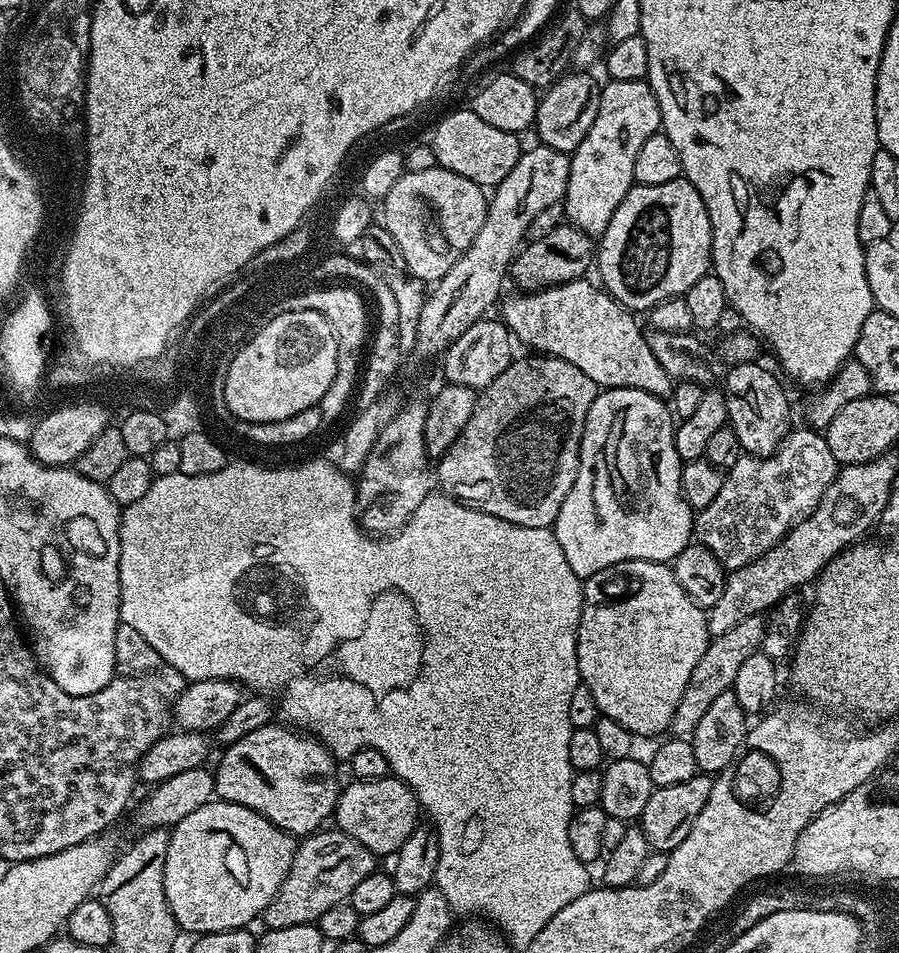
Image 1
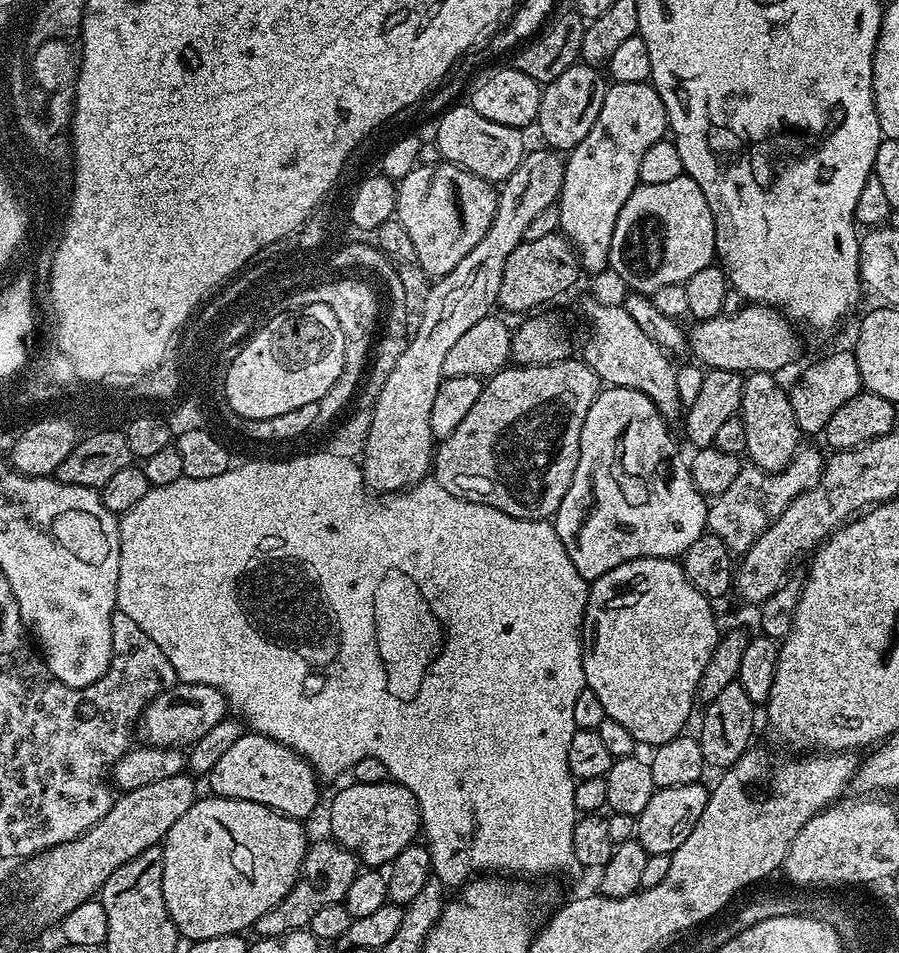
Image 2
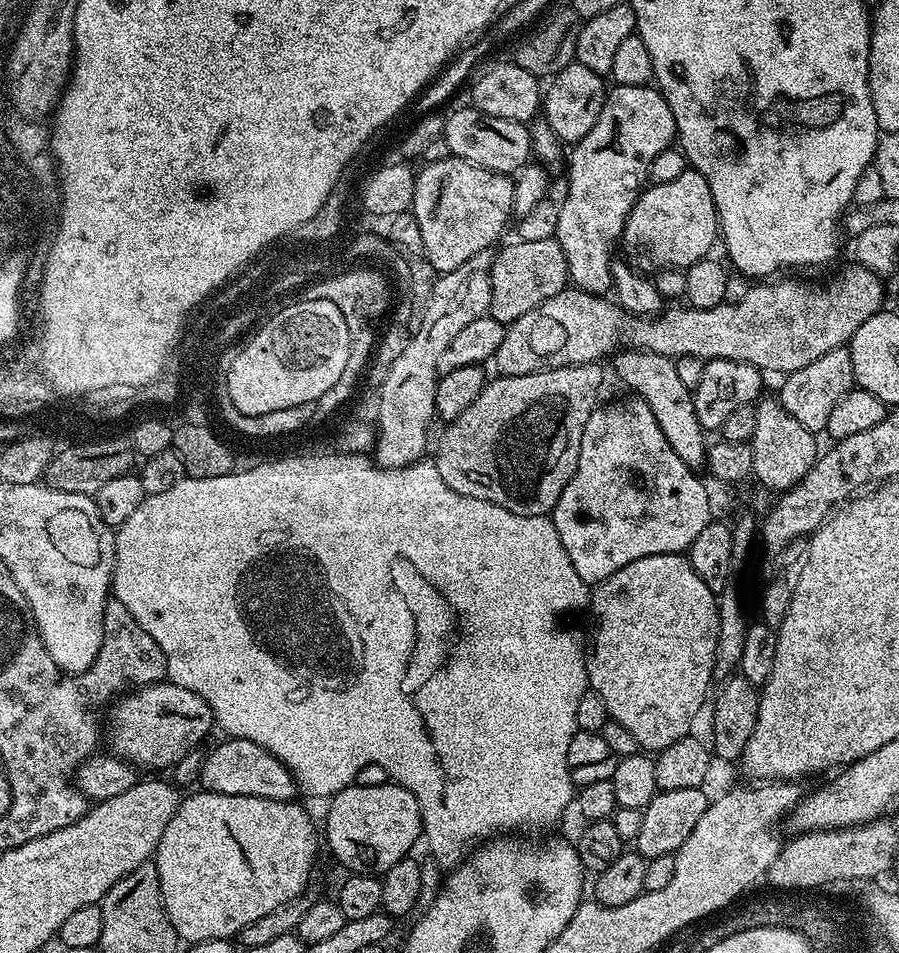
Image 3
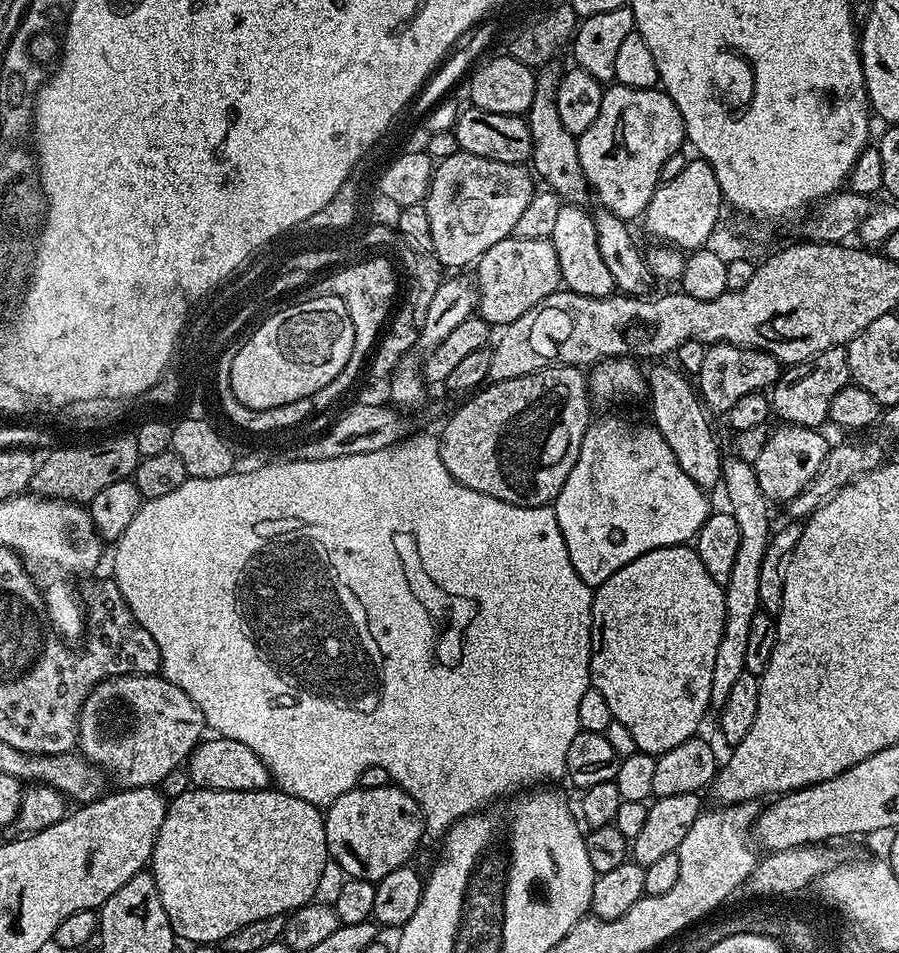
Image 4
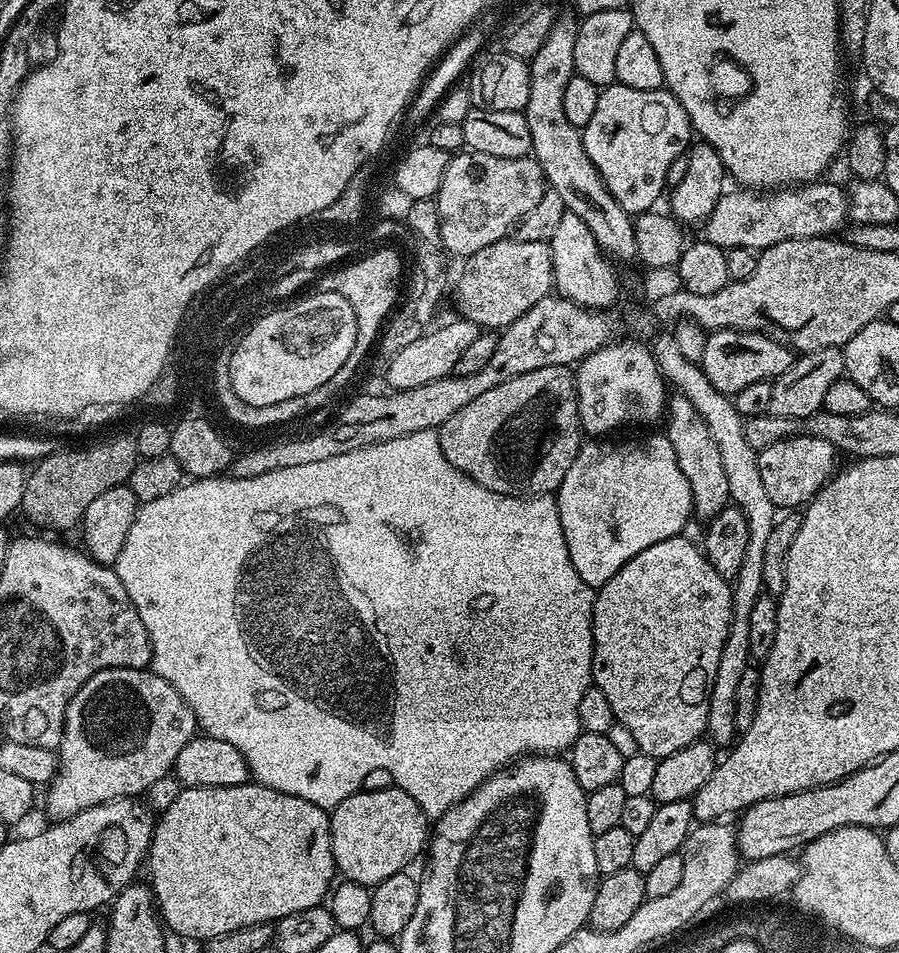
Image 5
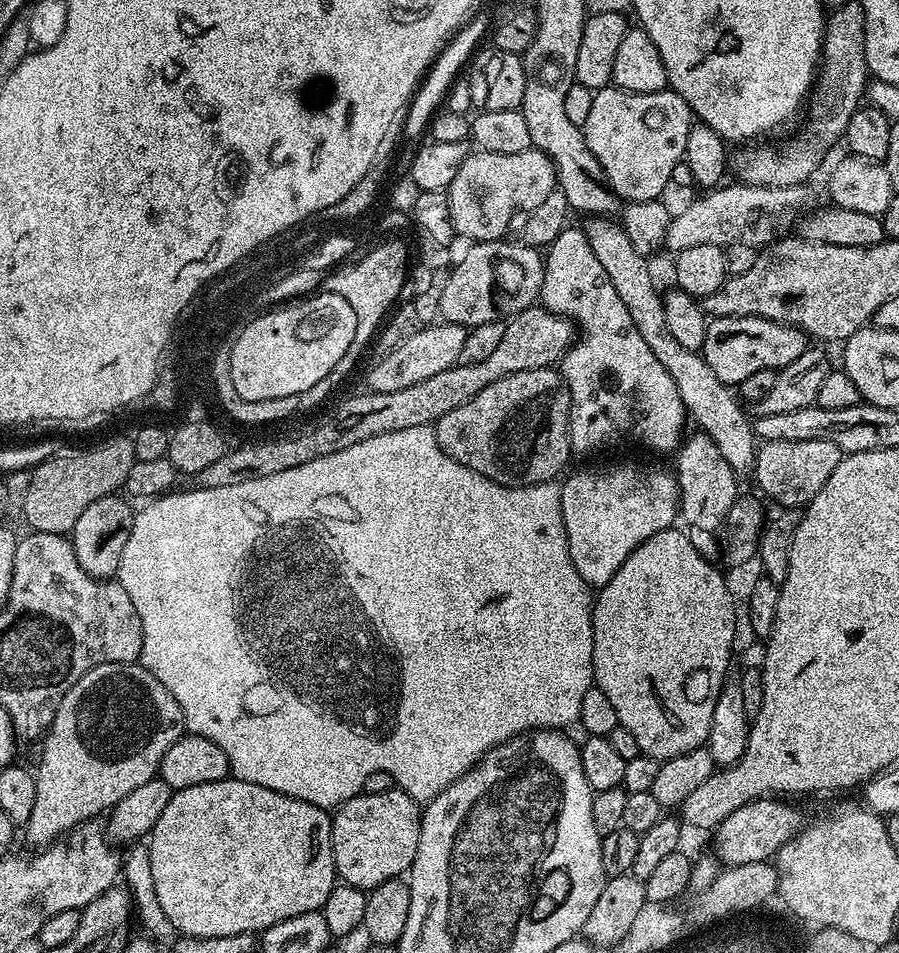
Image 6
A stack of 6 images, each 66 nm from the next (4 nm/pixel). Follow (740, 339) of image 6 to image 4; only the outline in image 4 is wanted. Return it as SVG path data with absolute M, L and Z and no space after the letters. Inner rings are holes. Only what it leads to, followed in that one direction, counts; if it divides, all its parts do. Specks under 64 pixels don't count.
M709 344L704 350L702 370L698 373L698 395L705 409L726 414L738 398L771 389L781 371L780 361L768 352L757 348L739 348L733 344Z

